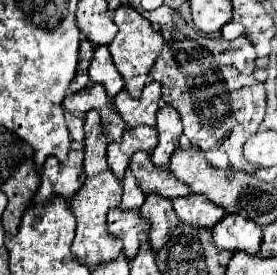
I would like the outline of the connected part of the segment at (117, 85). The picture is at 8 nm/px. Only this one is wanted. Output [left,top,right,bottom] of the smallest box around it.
[89,46,123,98]

